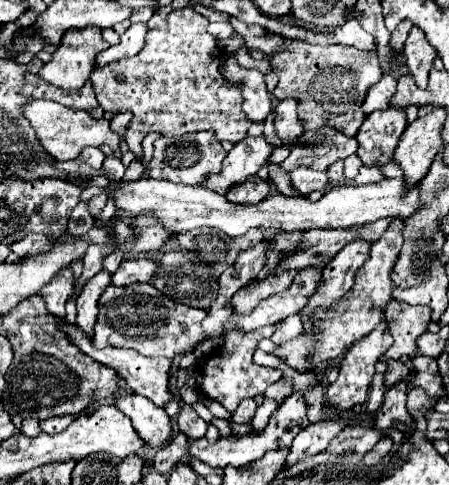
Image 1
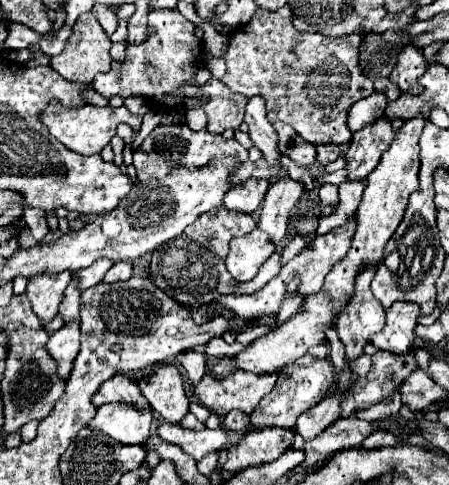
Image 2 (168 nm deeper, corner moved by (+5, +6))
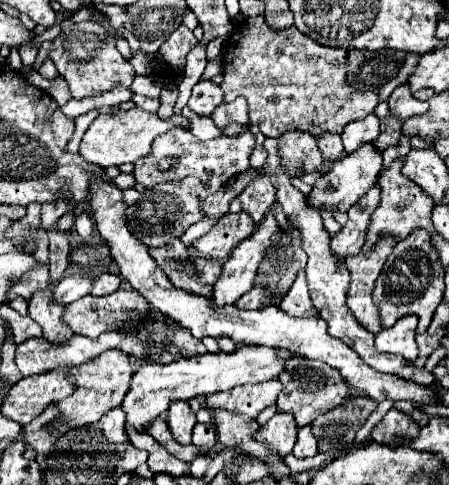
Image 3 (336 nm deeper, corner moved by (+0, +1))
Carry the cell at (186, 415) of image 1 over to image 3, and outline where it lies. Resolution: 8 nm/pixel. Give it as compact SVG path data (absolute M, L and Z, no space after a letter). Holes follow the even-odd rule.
M196 423L194 427L194 435L192 435L192 443L206 455L214 443L216 443L216 431L212 423Z

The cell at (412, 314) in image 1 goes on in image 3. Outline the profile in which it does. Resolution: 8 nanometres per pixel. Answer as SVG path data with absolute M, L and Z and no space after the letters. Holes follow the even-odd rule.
M406 315L398 319L388 329L382 329L376 335L376 349L382 353L396 353L406 357L408 361L416 361L418 357L418 347L416 347L416 315Z

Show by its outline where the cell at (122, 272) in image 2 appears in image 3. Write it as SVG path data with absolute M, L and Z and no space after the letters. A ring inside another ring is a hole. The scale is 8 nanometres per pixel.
M102 273L94 279L94 287L92 287L92 295L102 297L102 295L110 295L114 291L120 289L120 277L114 273Z

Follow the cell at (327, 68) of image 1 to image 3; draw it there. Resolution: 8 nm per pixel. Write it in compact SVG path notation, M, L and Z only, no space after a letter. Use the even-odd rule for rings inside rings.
M264 17L244 19L236 29L228 35L222 53L222 91L224 101L234 101L236 97L244 97L248 101L248 117L252 125L258 125L266 137L280 137L286 131L308 131L314 137L322 133L342 133L342 129L350 121L358 121L374 111L378 105L378 93L358 93L354 87L346 83L346 49L324 47L314 39L302 35L296 27L272 31Z

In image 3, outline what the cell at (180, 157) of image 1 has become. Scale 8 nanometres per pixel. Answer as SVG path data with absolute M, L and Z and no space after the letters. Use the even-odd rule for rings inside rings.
M174 127L152 143L150 155L146 155L134 163L134 177L146 189L154 187L158 183L164 183L164 181L170 183L170 181L192 179L192 187L202 201L202 199L206 199L206 195L212 195L214 191L224 187L234 175L250 169L250 153L252 153L254 145L256 145L256 141L254 141L254 135L250 133L250 129L242 129L242 133L236 137L218 137L218 139L210 139L210 141L200 141L188 129Z

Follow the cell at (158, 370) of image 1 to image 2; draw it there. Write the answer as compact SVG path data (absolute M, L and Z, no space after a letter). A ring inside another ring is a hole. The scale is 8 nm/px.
M161 364L161 366L157 366L151 374L139 378L137 386L139 386L141 394L149 400L151 408L155 412L159 412L165 420L169 420L169 422L181 422L181 418L187 414L189 400L187 400L187 396L183 392L183 380L179 376L179 370L173 364Z

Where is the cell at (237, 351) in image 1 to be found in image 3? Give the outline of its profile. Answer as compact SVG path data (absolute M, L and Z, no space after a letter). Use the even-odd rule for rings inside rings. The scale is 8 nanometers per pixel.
M278 379L246 385L246 387L234 387L230 391L220 391L206 397L206 405L210 409L222 407L230 413L244 413L250 419L256 419L266 407L276 403L278 393L282 391L282 383Z

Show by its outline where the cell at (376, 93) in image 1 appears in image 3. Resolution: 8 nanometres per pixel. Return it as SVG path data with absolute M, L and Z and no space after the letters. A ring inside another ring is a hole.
M368 115L360 121L348 123L344 127L344 133L342 133L344 153L356 151L358 147L362 147L366 143L372 143L376 137L378 137L378 119L376 119L376 115Z

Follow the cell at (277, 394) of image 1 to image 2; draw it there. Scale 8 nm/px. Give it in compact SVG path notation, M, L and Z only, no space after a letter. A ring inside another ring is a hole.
M305 354L299 362L293 366L283 368L277 378L277 386L261 400L261 404L249 415L251 424L255 428L276 427L291 428L295 426L301 412L305 412L309 406L315 406L333 386L335 382L335 370L329 360L319 360L311 354Z

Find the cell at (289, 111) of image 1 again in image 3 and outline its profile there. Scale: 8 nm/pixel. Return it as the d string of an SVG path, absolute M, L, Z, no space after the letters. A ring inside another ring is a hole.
M304 131L282 133L278 139L278 155L282 155L282 167L286 167L290 177L316 171L322 163L322 153L316 147L316 139Z

